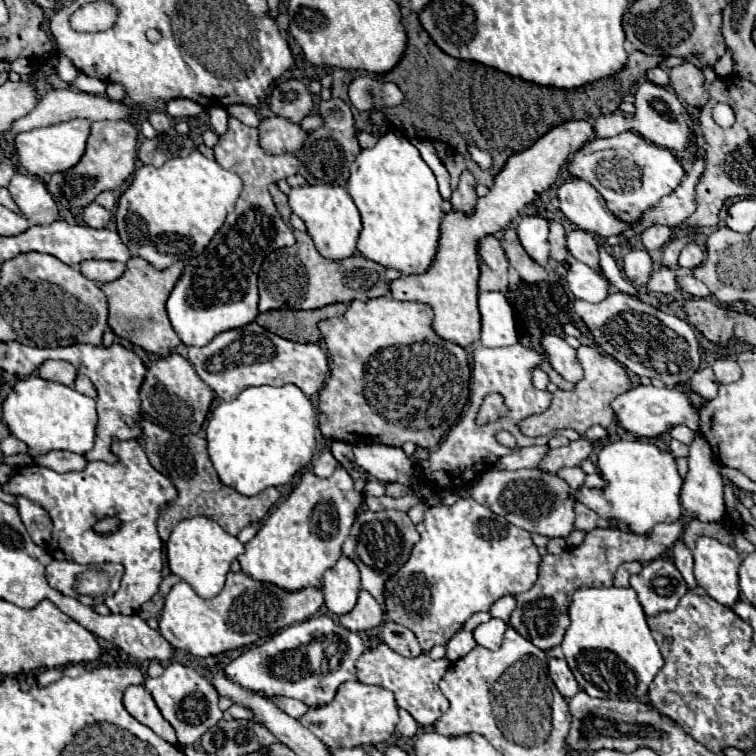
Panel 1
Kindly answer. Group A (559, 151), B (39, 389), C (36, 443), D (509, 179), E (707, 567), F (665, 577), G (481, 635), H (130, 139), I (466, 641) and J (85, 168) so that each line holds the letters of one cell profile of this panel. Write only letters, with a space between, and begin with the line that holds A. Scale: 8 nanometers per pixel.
A D
B C
E
F
G
H J
I

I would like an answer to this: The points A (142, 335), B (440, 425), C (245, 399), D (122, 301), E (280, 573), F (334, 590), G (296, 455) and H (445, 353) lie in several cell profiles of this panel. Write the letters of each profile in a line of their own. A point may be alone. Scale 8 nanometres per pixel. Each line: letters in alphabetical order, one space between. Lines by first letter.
A D
B H
C G
E
F

